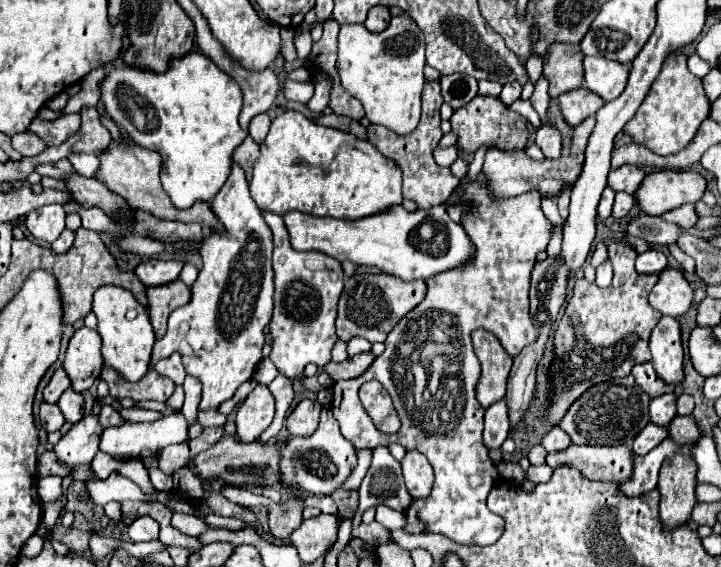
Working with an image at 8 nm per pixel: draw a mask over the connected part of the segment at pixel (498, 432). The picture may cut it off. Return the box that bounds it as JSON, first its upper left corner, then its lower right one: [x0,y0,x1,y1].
[483,398,509,448]

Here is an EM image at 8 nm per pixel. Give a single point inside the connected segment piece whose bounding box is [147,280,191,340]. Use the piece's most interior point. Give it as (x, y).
(163, 300)

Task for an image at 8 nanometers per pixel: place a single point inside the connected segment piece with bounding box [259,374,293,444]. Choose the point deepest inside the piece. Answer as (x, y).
(281, 389)

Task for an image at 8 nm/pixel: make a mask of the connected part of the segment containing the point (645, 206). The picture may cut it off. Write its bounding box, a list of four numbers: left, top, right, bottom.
[635,170,705,216]

